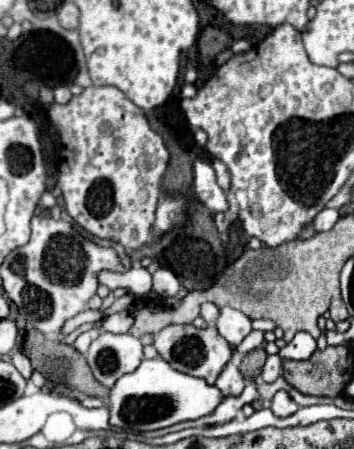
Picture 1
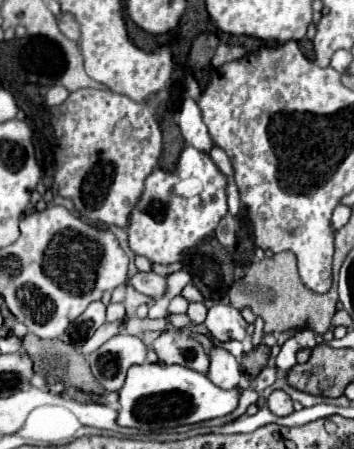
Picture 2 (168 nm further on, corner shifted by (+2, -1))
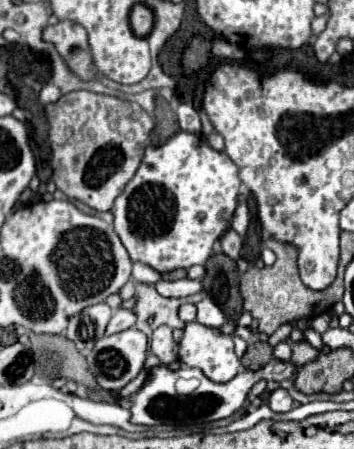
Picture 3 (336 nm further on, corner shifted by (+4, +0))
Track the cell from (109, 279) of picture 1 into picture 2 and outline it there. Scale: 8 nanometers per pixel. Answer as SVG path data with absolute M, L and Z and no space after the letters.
M148 271L148 273L136 273L132 279L130 279L130 285L144 293L144 295L150 295L154 299L160 299L164 297L166 293L166 277L162 275L156 275L154 271Z

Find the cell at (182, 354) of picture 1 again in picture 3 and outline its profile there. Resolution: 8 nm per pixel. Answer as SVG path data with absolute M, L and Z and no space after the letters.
M160 326L154 330L152 340L150 340L150 348L152 352L160 358L162 364L172 364L178 362L178 344L172 338L172 328L168 326Z

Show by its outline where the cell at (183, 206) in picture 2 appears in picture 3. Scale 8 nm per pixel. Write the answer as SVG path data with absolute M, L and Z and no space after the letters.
M178 132L166 144L146 148L138 172L114 202L114 230L134 262L148 264L158 272L172 272L176 268L204 264L212 254L214 240L218 240L224 230L230 228L240 186L242 182L234 162L224 152L210 148L204 134Z

